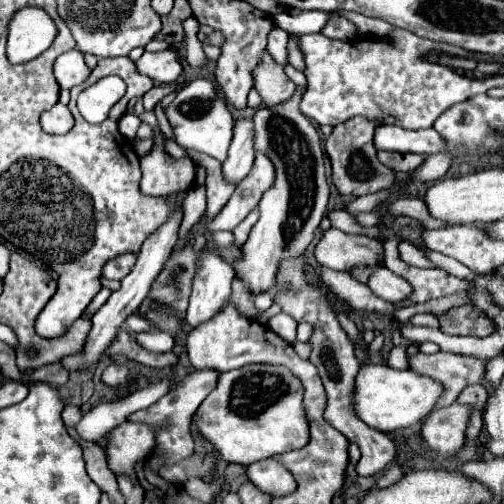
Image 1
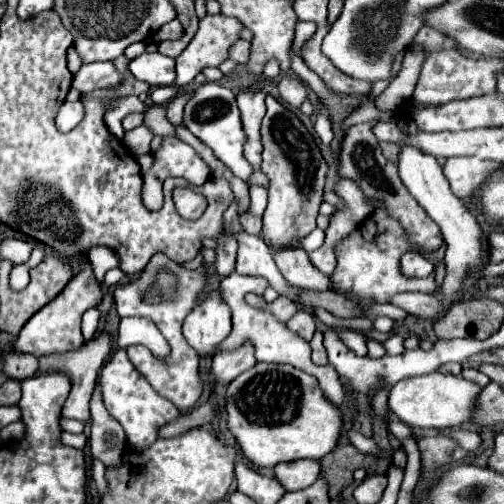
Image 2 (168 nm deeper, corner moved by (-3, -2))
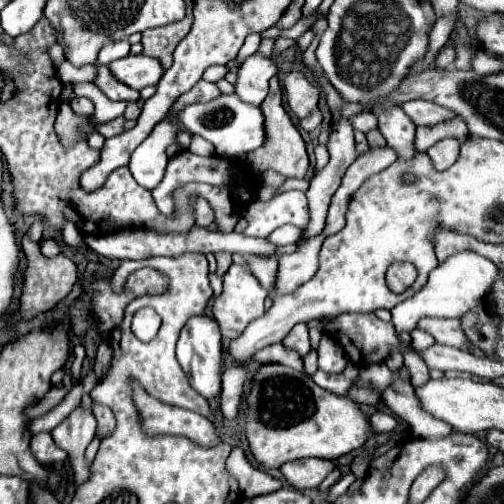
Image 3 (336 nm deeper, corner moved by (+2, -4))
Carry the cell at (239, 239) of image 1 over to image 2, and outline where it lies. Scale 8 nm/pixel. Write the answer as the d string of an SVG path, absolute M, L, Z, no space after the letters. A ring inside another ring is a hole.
M250 185L250 207L248 207L248 213L256 215L256 217L262 217L264 209L266 209L266 187L262 185Z

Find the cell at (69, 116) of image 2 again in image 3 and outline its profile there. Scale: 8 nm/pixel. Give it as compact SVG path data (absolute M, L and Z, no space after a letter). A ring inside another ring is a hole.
M75 97L71 103L71 109L75 113L83 113L83 115L91 115L93 113L93 101L87 97Z

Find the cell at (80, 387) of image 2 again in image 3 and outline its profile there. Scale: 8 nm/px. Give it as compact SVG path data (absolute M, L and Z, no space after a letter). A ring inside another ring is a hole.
M77 407L61 425L51 431L55 443L67 453L75 487L83 485L91 475L91 463L85 459L85 449L95 437L95 427L95 417Z

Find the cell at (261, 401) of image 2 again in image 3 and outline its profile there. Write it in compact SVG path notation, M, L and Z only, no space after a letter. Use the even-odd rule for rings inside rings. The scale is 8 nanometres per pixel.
M261 365L259 371L255 373L251 393L247 397L247 439L251 453L255 459L267 467L281 467L287 461L293 459L303 459L303 457L321 457L321 459L339 459L341 455L347 455L367 443L367 439L373 435L371 423L367 415L359 409L355 401L349 397L341 397L335 393L329 393L321 389L307 373L295 371L285 365Z

